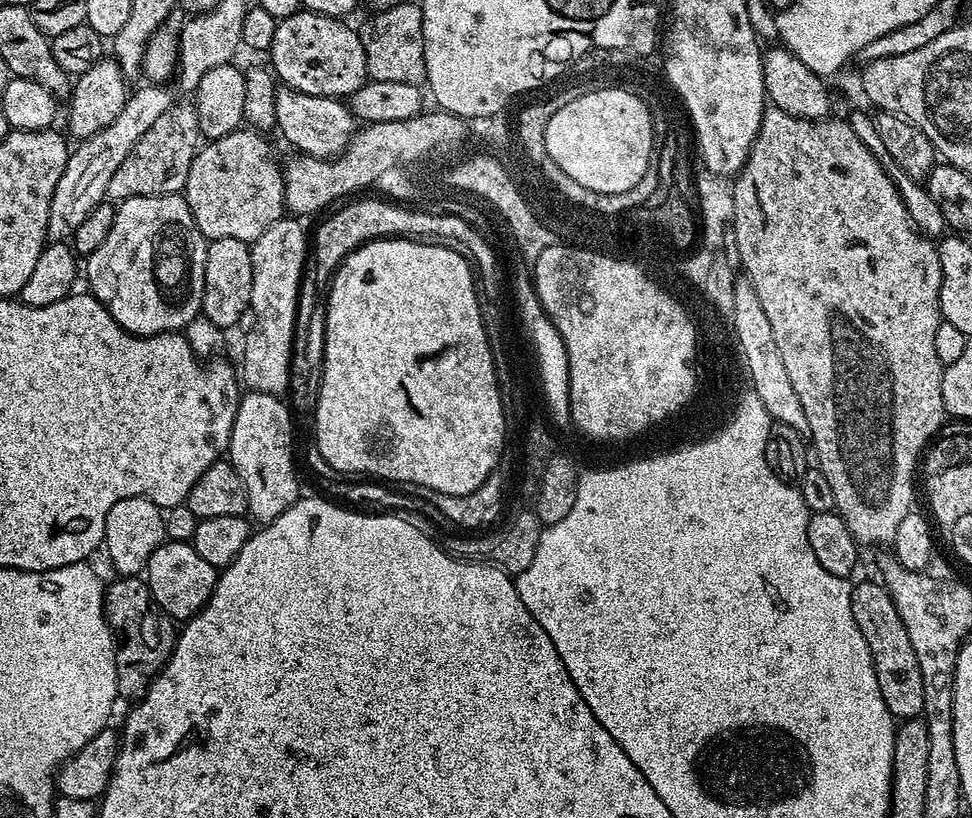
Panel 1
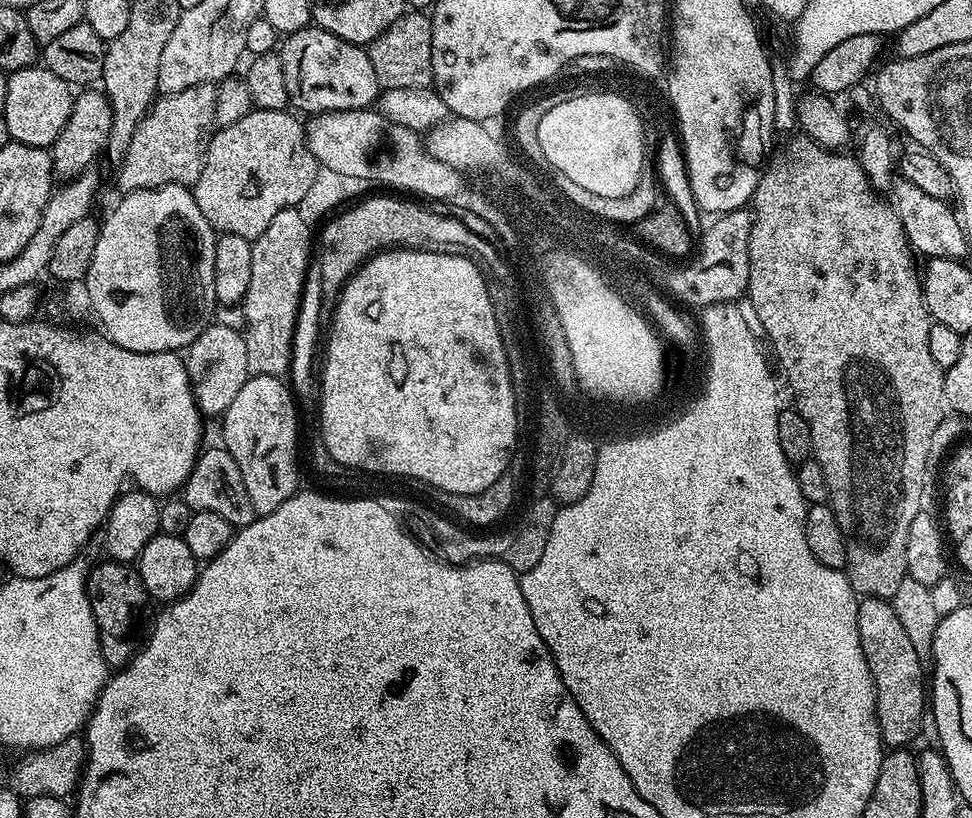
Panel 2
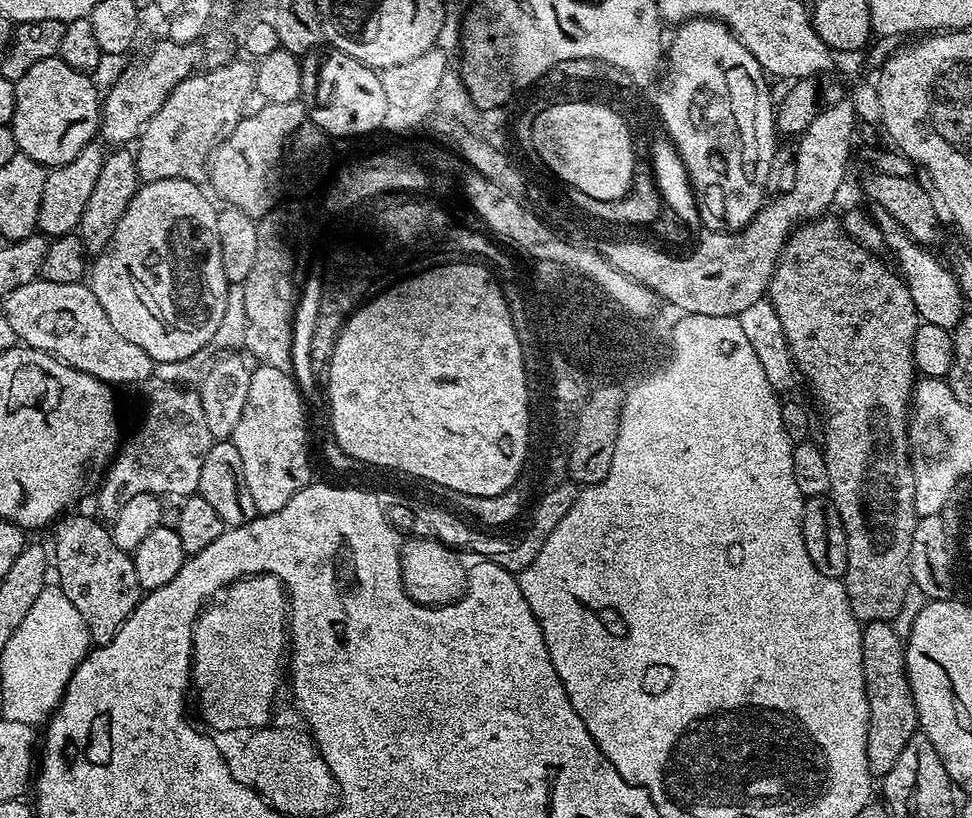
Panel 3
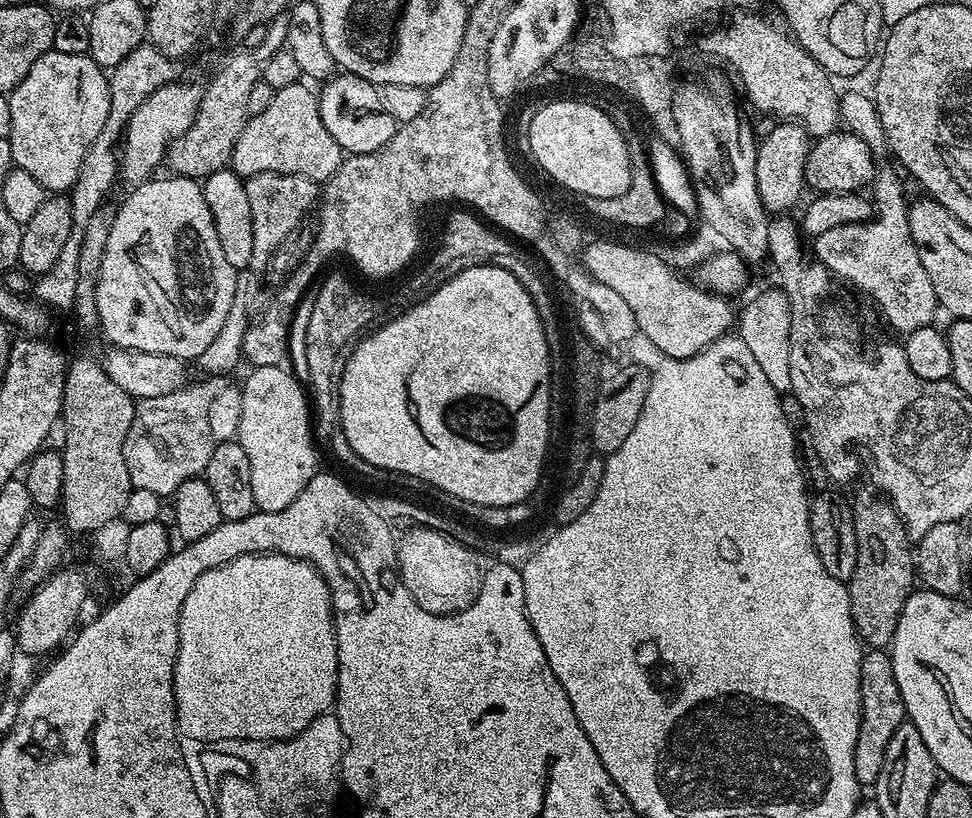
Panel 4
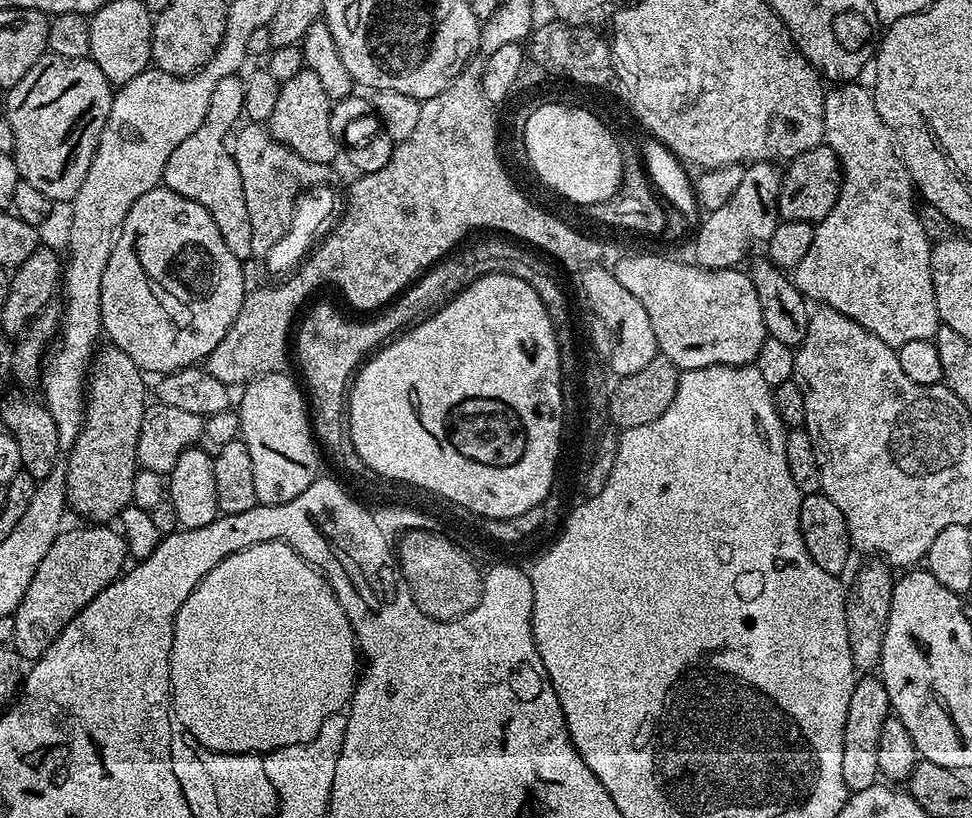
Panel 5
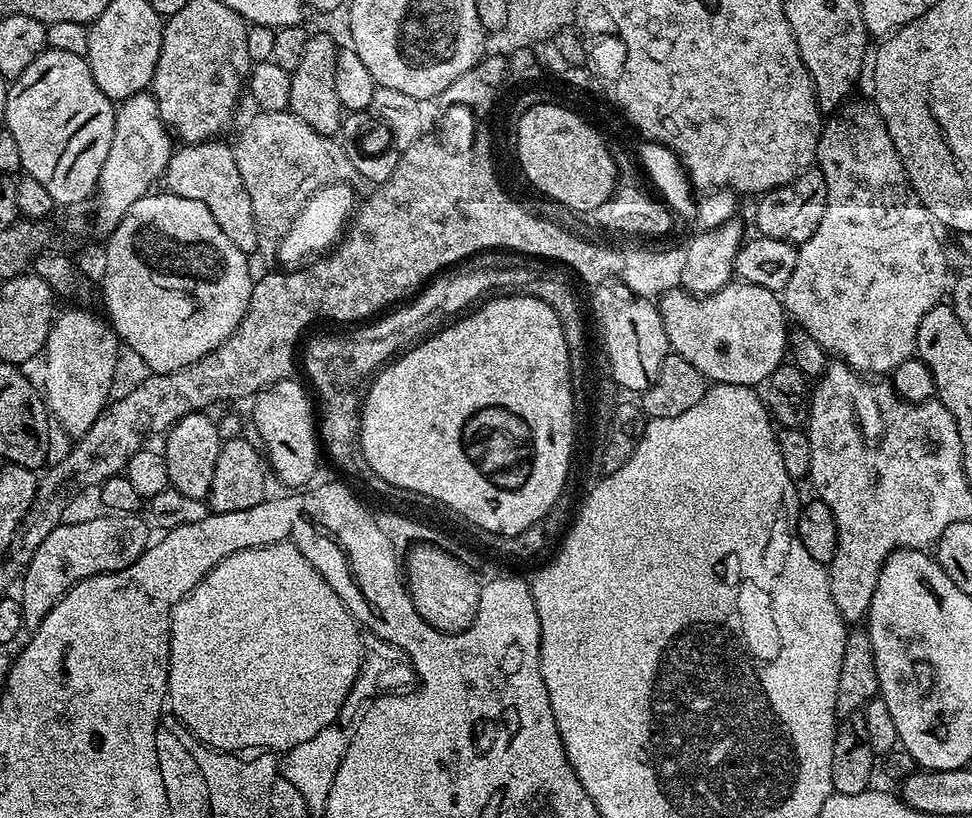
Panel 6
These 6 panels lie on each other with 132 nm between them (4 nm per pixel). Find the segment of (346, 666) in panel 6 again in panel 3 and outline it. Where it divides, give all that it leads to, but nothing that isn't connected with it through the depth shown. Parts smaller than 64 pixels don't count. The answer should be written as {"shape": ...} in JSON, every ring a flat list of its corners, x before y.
{"shape":[[245,576,242,580,235,580,233,584,223,589,205,607,201,612,196,625,192,631,192,682,191,687,194,689,194,704,200,707,198,710,199,717,206,722,210,722,210,726,216,730,225,728,226,730,238,730,238,726,254,726,258,727,264,716,273,719,274,709,277,707,276,695,280,692,280,679,286,676,286,653,290,648,290,637,288,634,288,593,284,590,284,583,277,576]]}

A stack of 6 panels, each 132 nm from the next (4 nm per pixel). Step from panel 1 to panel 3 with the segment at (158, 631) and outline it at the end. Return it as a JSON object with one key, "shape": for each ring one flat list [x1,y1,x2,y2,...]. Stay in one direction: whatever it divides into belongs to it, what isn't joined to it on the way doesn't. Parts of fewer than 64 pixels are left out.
{"shape":[[65,514,55,521,56,528,56,576,58,587,70,602,74,602,74,607,78,614,82,614,82,622,86,622,86,630,90,634,93,645,99,646,110,642,114,634,130,618,130,614,138,605,142,589,138,582,138,570,134,570,134,562,131,555,123,552,114,542,111,531,99,519,88,516,72,516]]}

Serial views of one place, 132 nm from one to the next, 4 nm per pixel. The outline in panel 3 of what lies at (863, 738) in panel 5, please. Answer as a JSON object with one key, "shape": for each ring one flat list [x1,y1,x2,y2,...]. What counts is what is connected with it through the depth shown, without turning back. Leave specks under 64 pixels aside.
{"shape":[[887,620,863,625,862,628,862,674,866,682,868,703,868,733,866,734,866,762,873,777,890,774,894,762,902,754,906,742,918,730,914,694,908,681,908,667,904,650,906,640,892,629]]}

